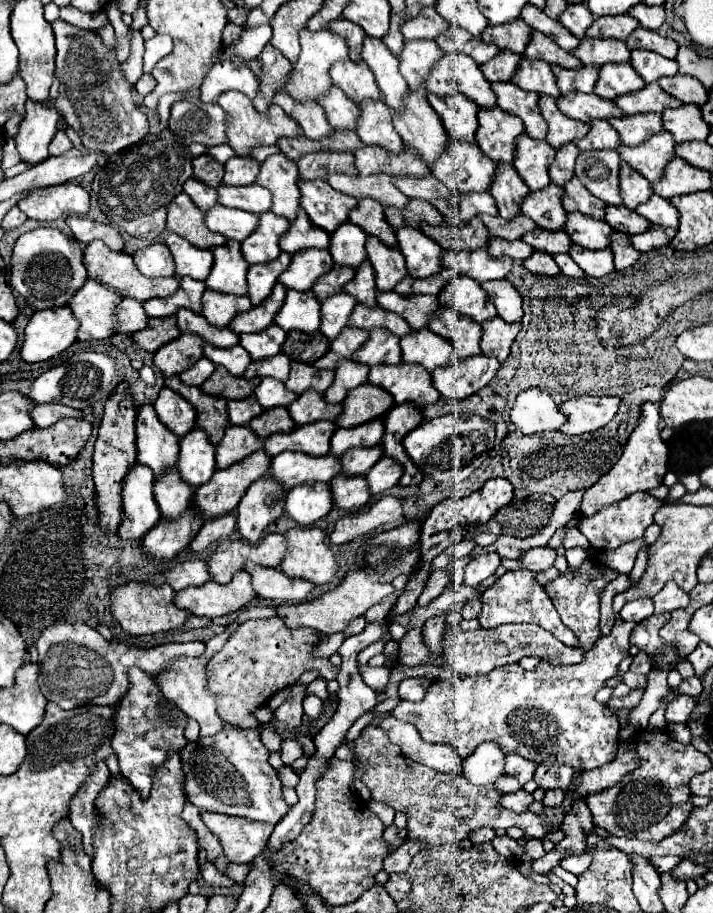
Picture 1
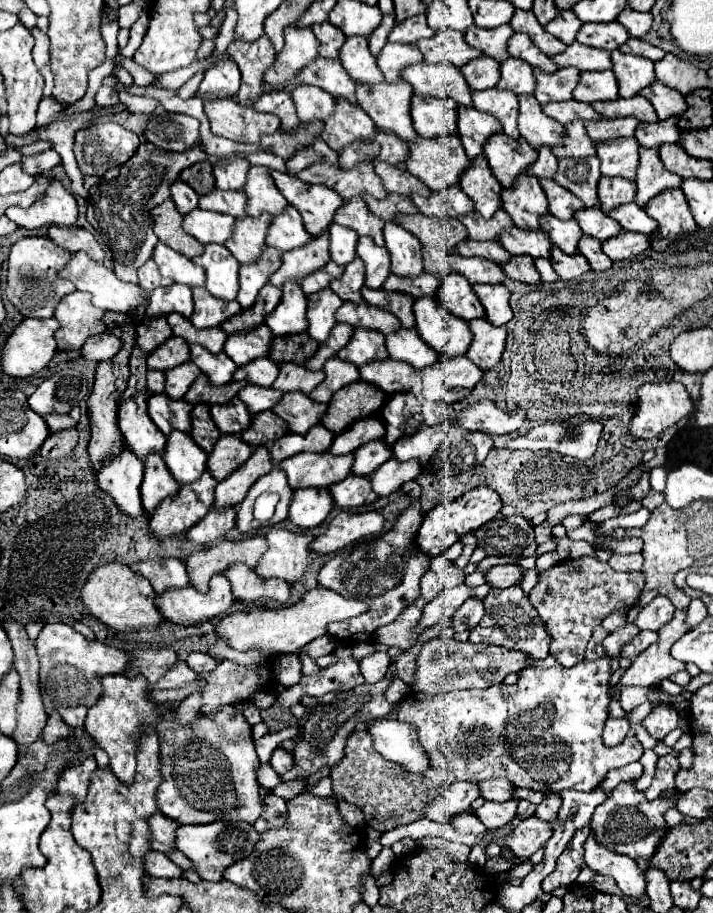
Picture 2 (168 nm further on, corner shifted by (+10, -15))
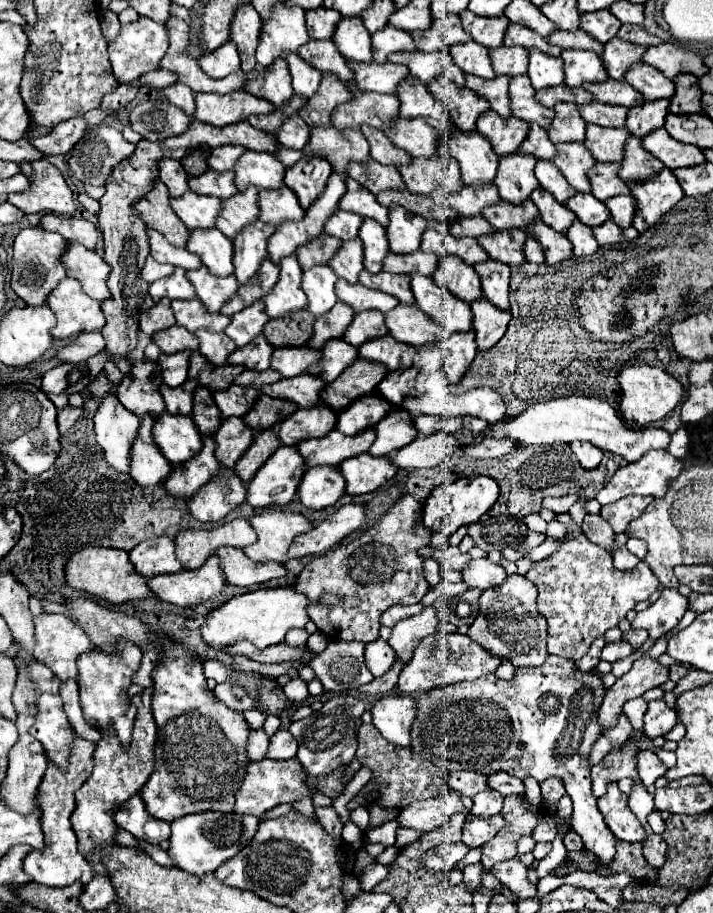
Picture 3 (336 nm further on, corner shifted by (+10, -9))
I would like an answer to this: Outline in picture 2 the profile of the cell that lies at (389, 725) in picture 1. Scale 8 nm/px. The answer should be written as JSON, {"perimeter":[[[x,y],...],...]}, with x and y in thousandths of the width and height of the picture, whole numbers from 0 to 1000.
{"perimeter":[[[530,788],[522,790],[516,801],[525,809],[525,820],[544,834],[558,836],[578,847],[592,847],[600,842],[600,829],[586,814],[581,796],[558,788]]]}

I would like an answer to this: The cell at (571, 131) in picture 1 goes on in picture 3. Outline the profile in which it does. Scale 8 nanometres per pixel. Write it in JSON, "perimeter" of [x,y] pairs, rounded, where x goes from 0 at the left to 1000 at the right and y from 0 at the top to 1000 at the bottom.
{"perimeter":[[[738,82],[718,84],[715,89],[715,117],[718,126],[738,133],[738,135],[755,135],[760,141],[769,141],[777,130],[777,119],[766,119],[757,115],[749,106],[749,95],[743,93],[743,87]]]}

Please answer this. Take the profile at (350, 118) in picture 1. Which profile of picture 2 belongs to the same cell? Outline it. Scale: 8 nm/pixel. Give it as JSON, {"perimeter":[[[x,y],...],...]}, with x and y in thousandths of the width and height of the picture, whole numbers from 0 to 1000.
{"perimeter":[[[418,93],[410,100],[415,124],[421,133],[435,135],[440,130],[454,133],[468,122],[468,106],[440,93]]]}

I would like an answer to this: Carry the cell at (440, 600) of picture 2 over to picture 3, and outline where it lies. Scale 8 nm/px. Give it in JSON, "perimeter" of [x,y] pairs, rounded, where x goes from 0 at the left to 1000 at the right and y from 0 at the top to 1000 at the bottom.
{"perimeter":[[[597,663],[586,674],[558,680],[550,689],[550,696],[547,696],[544,704],[555,713],[558,722],[572,726],[583,706],[597,696],[606,696],[614,689],[614,685],[617,685],[617,678],[614,678],[612,663]]]}

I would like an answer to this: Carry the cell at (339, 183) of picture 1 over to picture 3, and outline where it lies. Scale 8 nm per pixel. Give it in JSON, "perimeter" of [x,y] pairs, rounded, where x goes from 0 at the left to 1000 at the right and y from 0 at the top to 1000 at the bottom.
{"perimeter":[[[438,139],[438,150],[424,168],[429,172],[454,172],[482,196],[488,196],[491,179],[513,179],[519,174],[519,161],[508,146],[474,146],[468,139]]]}

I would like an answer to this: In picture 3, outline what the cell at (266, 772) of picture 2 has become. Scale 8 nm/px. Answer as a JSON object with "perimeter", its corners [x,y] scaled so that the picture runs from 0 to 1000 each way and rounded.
{"perimeter":[[[351,798],[351,812],[348,812],[348,829],[353,834],[367,834],[376,825],[376,805],[365,798],[365,801],[356,801]]]}

